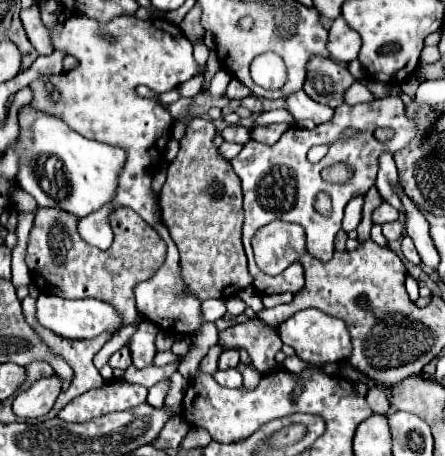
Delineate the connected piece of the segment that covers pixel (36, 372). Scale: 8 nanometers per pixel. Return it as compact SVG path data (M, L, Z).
M32 361L28 366L25 366L26 381L19 387L18 391L27 390L35 381L42 377L46 377L46 372L52 372L52 367L47 364L40 364L40 361Z

